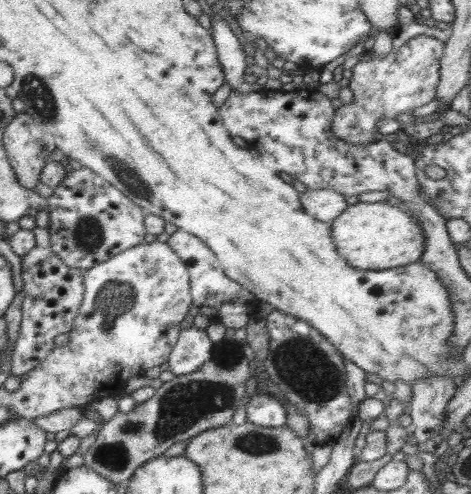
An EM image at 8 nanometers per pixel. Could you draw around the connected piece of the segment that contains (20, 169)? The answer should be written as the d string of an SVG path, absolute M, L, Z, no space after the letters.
M18 113L12 119L12 122L6 125L1 141L5 148L8 162L12 166L14 174L18 177L18 183L30 191L35 191L44 165L57 150L52 136L29 114Z

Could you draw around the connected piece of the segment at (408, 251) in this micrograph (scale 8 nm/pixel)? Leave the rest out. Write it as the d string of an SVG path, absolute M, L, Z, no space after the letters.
M358 202L349 205L332 226L332 241L338 253L354 269L386 270L419 262L424 254L424 233L420 223L396 206L385 202Z

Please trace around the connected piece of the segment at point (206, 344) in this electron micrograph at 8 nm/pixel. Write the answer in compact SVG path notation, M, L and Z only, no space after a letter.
M194 325L188 330L181 330L168 359L168 370L176 377L193 373L213 357L216 347L205 330Z

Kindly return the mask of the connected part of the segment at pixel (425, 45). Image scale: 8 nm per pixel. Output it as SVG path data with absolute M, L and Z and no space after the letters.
M424 34L409 39L399 50L390 51L384 57L378 57L373 52L364 52L358 63L351 69L352 76L348 89L353 92L354 98L350 104L336 103L333 116L333 131L338 139L345 140L351 145L364 146L366 143L377 141L374 134L378 132L377 122L382 119L396 119L397 114L412 112L419 106L428 104L435 98L440 78L440 61L444 52L443 42Z

